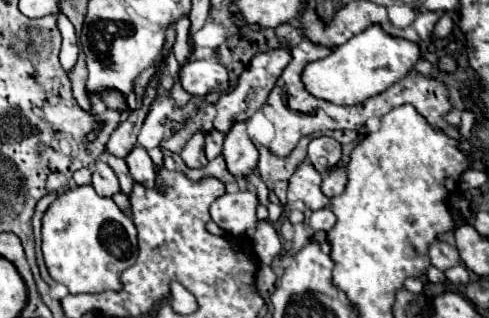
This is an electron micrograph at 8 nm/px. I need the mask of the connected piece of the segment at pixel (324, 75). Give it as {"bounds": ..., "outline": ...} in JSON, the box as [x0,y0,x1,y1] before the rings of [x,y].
{"bounds":[302,25,420,105],"outline":[[[370,25],[360,35],[352,37],[344,45],[332,49],[332,53],[324,59],[312,61],[302,71],[304,87],[310,95],[336,103],[336,105],[356,105],[368,97],[374,97],[408,75],[414,63],[420,57],[420,49],[416,43],[390,37],[382,31],[380,25]]]}

